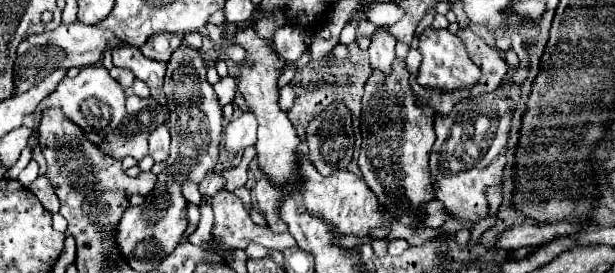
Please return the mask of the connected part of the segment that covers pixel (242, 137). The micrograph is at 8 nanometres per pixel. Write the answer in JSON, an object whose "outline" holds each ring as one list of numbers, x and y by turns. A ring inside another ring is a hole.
{"outline":[[252,112,242,114,238,120,230,120,224,128,224,148,228,154,238,154,256,144,256,118]]}

